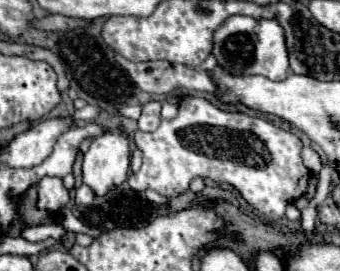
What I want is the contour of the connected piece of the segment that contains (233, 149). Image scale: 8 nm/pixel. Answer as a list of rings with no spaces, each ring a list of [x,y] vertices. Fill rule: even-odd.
[[[201,96],[183,98],[179,114],[173,120],[163,120],[157,130],[137,130],[135,142],[143,154],[143,164],[149,166],[149,178],[137,178],[135,192],[151,188],[173,198],[189,190],[193,178],[207,178],[231,184],[253,210],[269,222],[277,222],[285,216],[287,204],[307,190],[309,170],[299,156],[303,146],[299,136],[265,118],[221,110]]]

